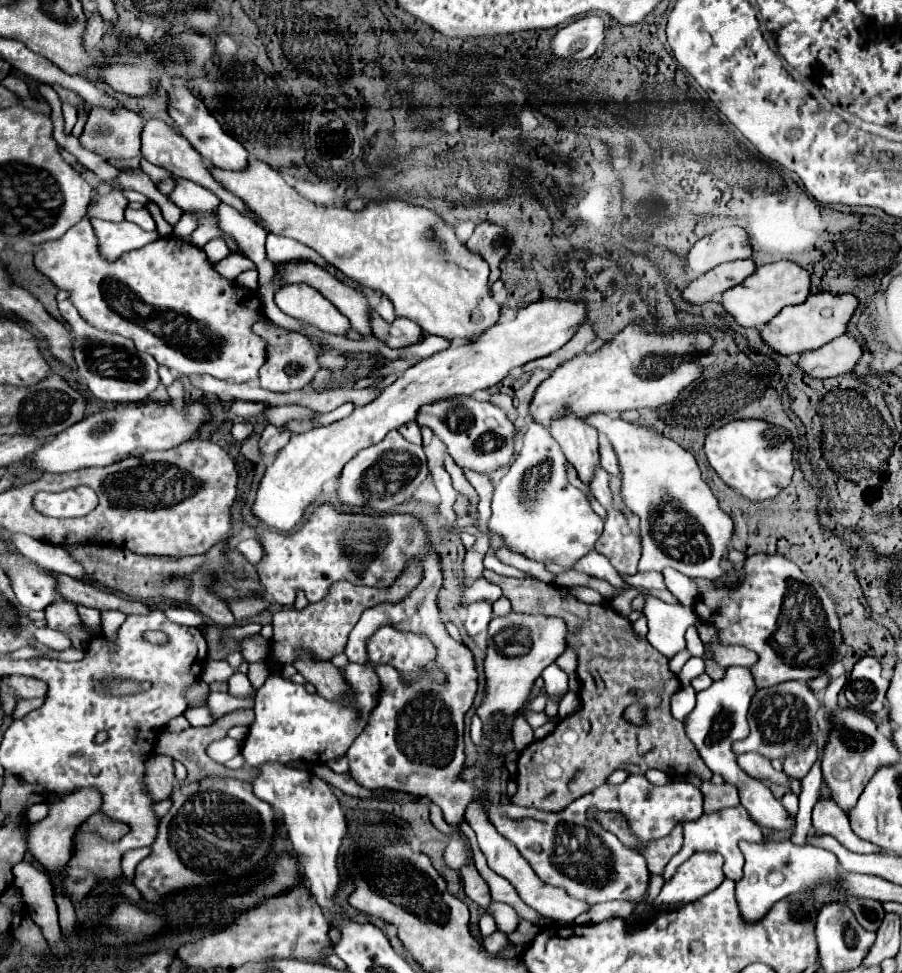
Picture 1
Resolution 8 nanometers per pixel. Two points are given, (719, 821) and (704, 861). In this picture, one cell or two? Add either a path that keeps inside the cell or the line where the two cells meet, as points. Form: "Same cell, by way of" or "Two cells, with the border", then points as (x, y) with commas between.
Two cells, with the border (678, 869), (680, 864), (683, 864), (696, 852), (717, 852), (724, 859), (723, 869), (725, 877)

